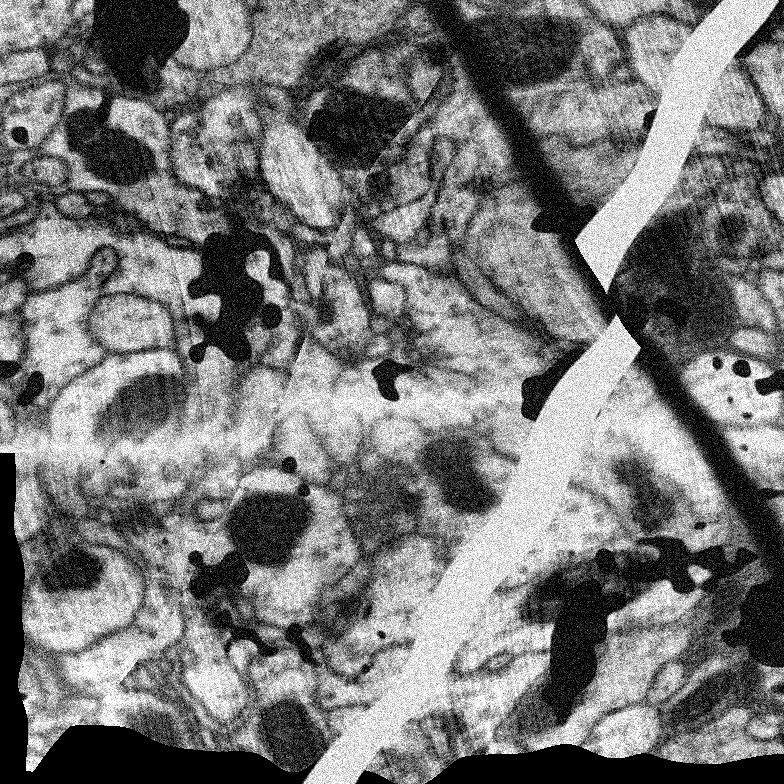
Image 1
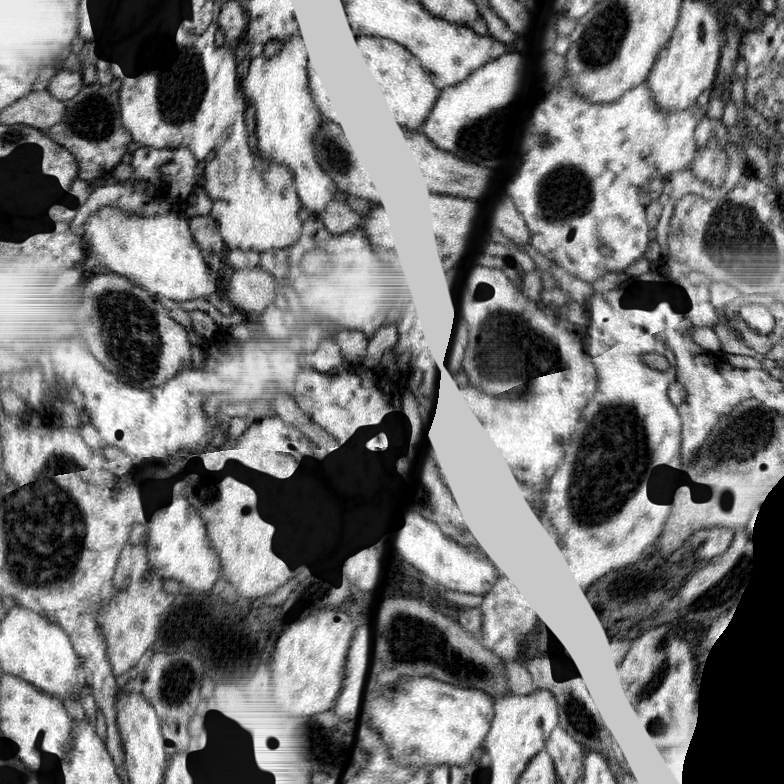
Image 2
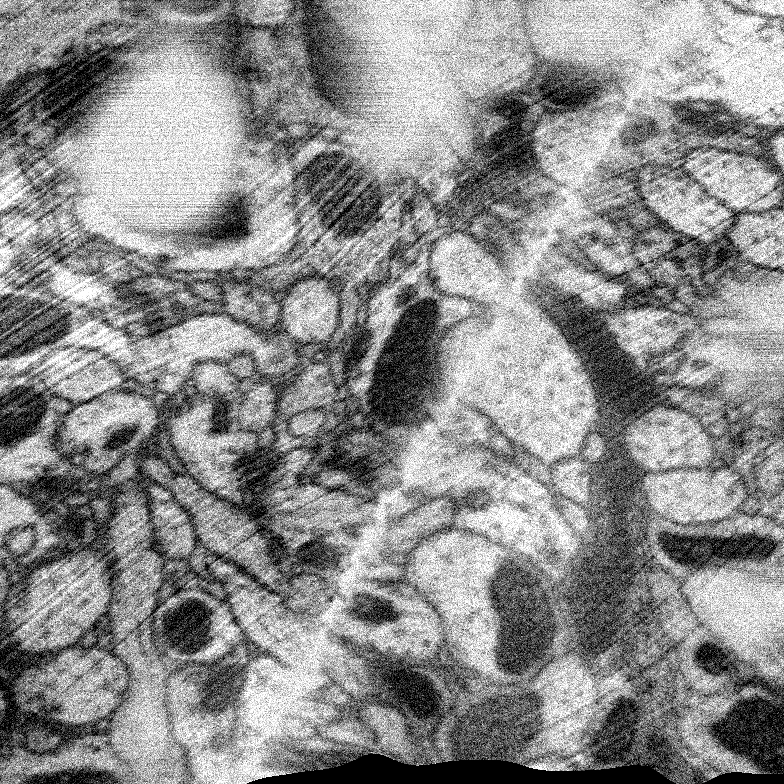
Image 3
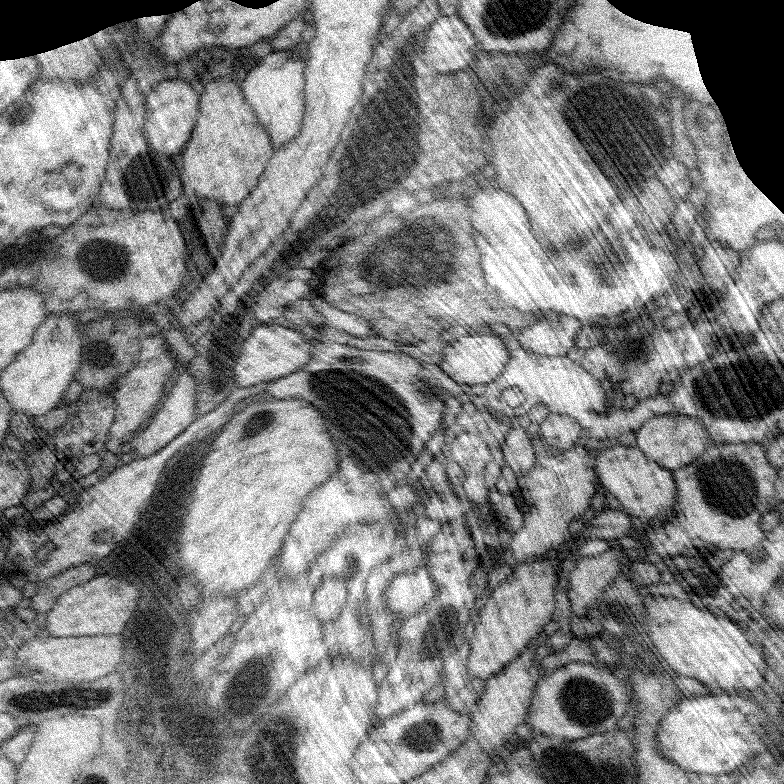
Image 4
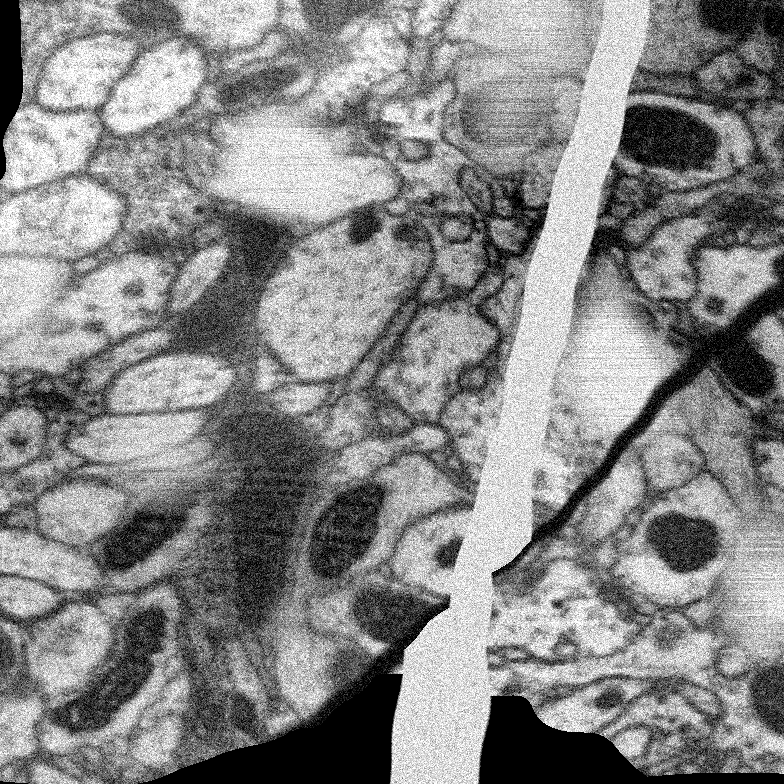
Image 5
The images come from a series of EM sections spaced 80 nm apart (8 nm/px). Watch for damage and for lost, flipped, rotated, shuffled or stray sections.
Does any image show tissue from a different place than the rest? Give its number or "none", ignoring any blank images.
none

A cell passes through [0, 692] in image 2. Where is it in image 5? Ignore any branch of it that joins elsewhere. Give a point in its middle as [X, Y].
[77, 76]

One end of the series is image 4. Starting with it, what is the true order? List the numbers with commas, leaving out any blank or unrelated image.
4, 3, 5, 1, 2

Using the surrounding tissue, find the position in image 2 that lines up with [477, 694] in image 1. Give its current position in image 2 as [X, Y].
[702, 378]

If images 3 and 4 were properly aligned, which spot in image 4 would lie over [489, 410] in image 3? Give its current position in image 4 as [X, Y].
[309, 487]

